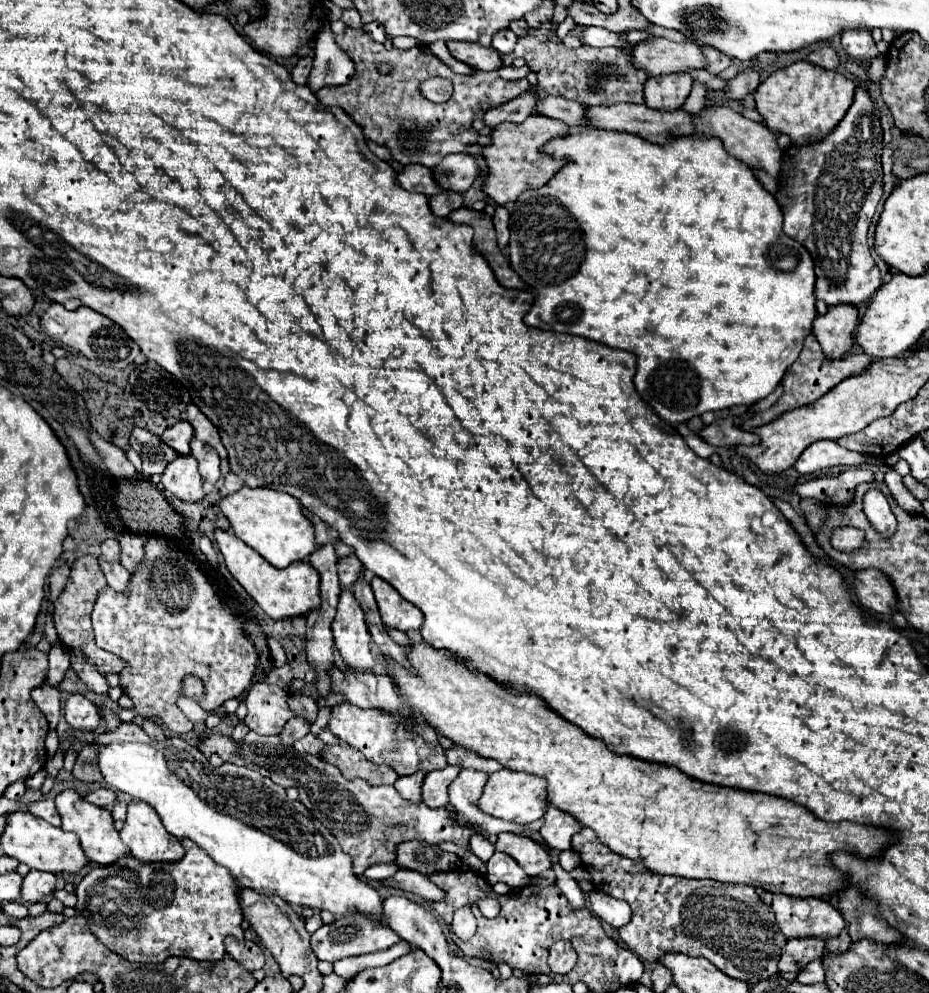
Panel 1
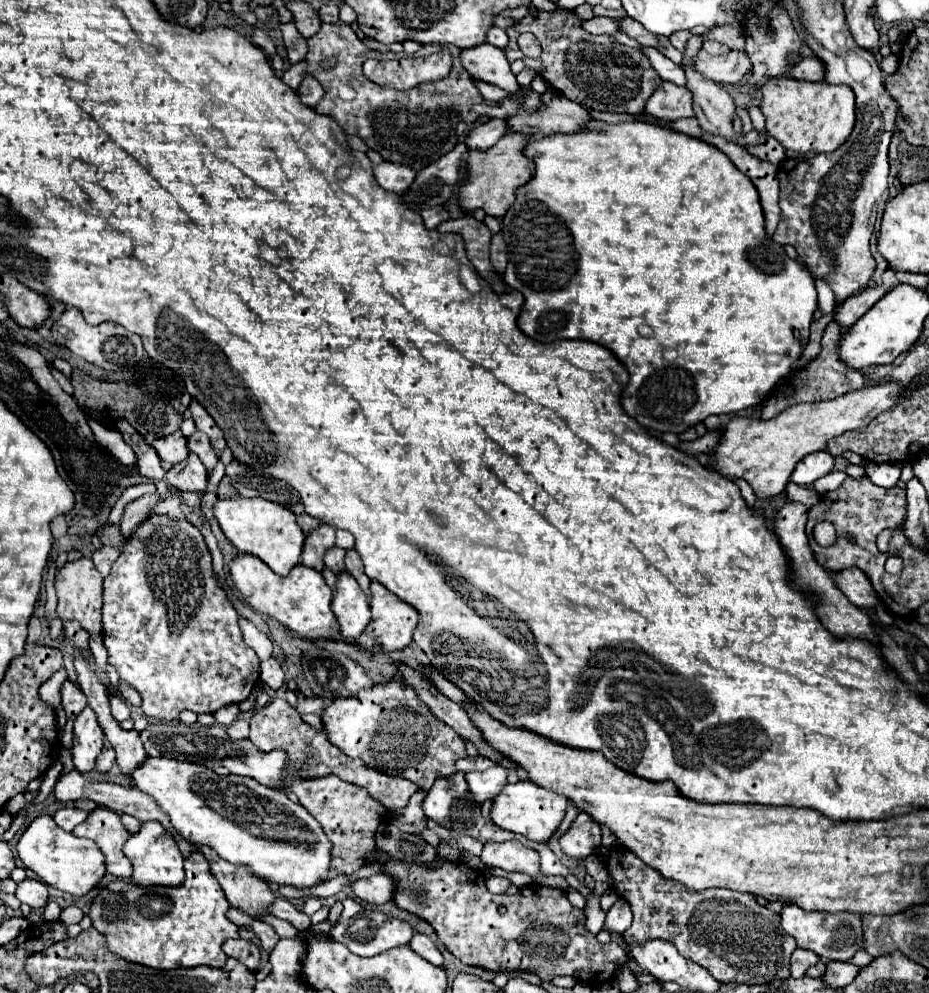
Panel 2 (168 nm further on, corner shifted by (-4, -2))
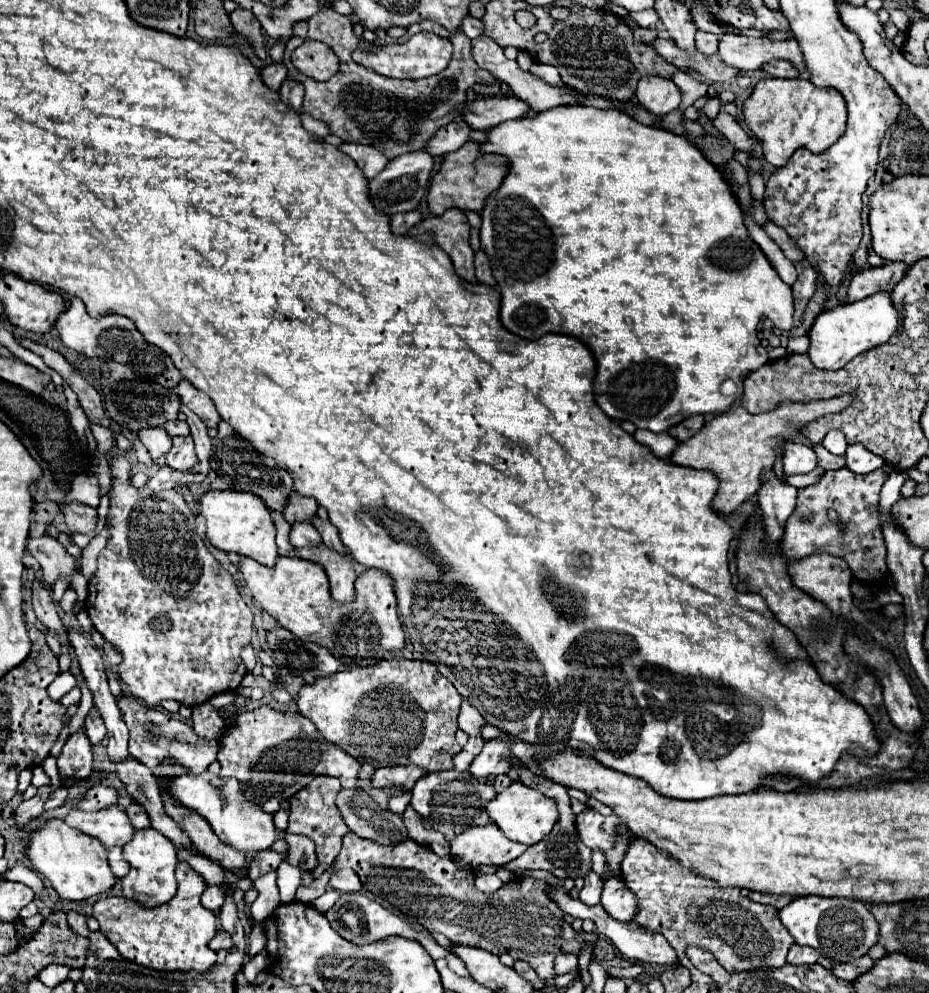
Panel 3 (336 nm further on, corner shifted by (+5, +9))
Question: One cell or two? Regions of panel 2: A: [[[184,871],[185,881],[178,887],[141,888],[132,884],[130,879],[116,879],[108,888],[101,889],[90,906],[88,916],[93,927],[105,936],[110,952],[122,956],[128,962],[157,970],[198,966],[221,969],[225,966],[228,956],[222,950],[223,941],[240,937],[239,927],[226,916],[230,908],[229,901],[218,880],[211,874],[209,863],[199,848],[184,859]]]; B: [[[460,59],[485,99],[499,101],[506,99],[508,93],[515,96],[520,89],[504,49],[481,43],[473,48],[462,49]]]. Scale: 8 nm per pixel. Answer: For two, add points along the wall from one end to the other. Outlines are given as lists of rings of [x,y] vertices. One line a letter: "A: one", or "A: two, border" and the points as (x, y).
A: one
B: two, border (475, 81), (477, 79), (486, 81), (508, 92)

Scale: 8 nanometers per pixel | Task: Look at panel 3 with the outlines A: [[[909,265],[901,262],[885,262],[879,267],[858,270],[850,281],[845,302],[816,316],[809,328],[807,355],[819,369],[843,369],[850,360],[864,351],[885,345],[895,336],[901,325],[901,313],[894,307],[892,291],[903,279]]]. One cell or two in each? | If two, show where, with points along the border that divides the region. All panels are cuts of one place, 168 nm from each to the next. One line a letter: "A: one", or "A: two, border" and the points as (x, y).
A: two, border (890, 292), (887, 290), (875, 292), (857, 301), (845, 302)

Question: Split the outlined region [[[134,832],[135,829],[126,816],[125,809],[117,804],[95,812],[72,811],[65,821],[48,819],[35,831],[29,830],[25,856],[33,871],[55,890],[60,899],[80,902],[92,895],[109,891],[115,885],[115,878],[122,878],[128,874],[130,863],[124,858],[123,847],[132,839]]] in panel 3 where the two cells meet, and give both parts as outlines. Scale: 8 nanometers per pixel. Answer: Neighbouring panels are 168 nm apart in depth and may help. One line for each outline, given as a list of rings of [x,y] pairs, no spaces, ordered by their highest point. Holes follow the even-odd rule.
[[[114,804],[95,812],[72,811],[65,822],[102,843],[115,878],[128,874],[130,863],[124,858],[123,847],[132,839],[135,829],[124,808]]]
[[[56,818],[44,821],[35,831],[29,830],[27,836],[25,856],[30,867],[55,890],[60,899],[80,902],[109,891],[115,885],[107,853],[98,839]]]

